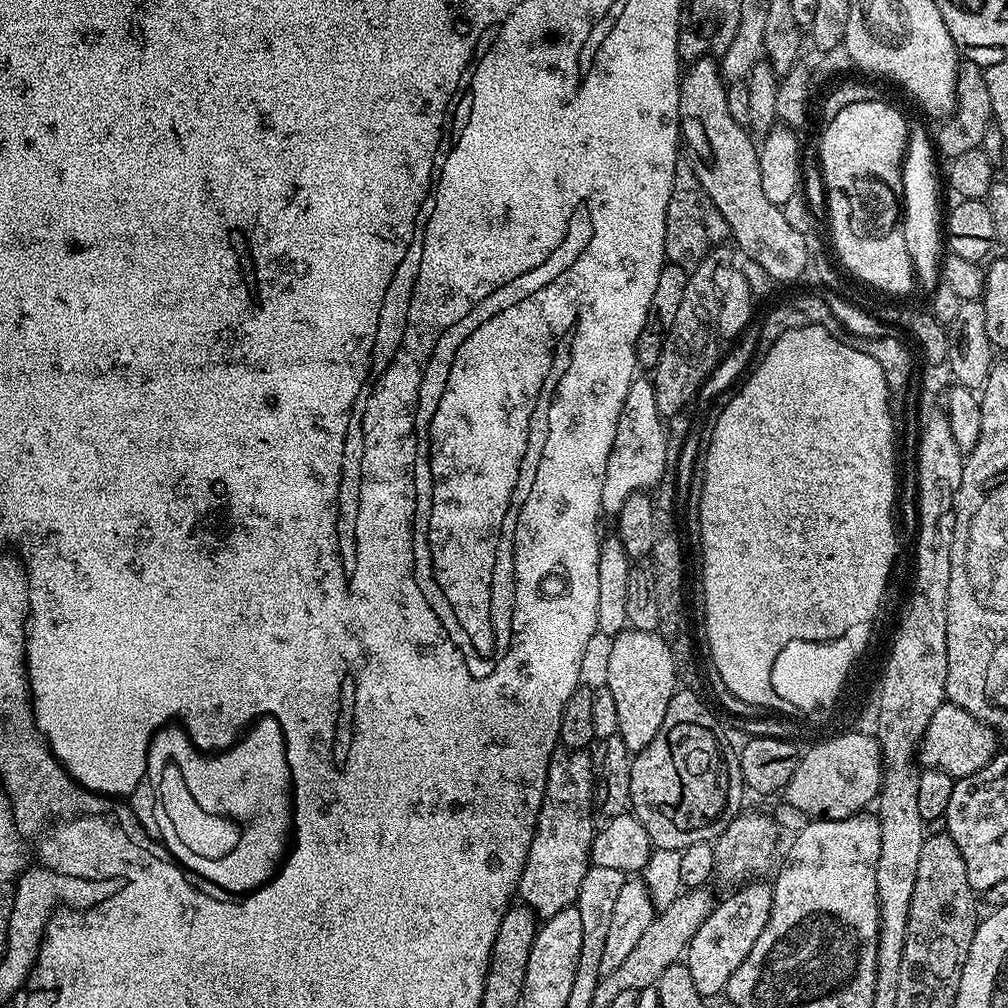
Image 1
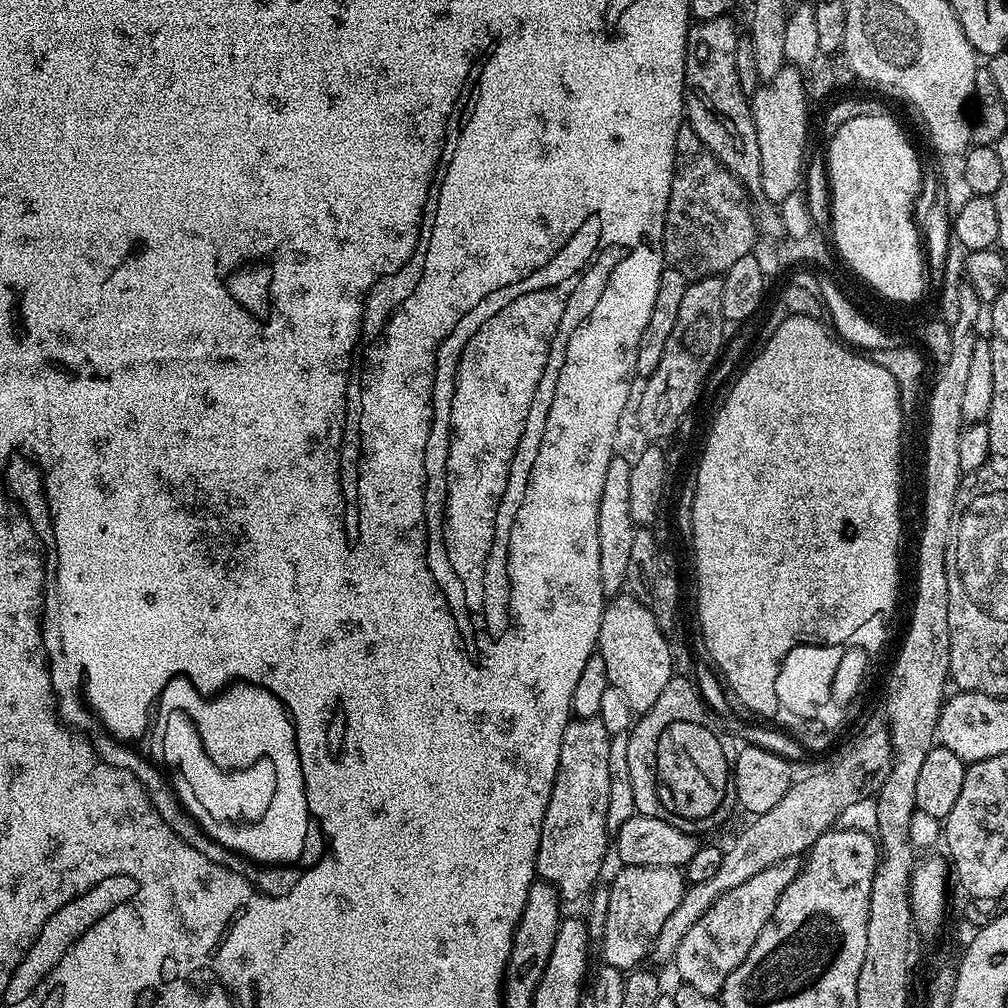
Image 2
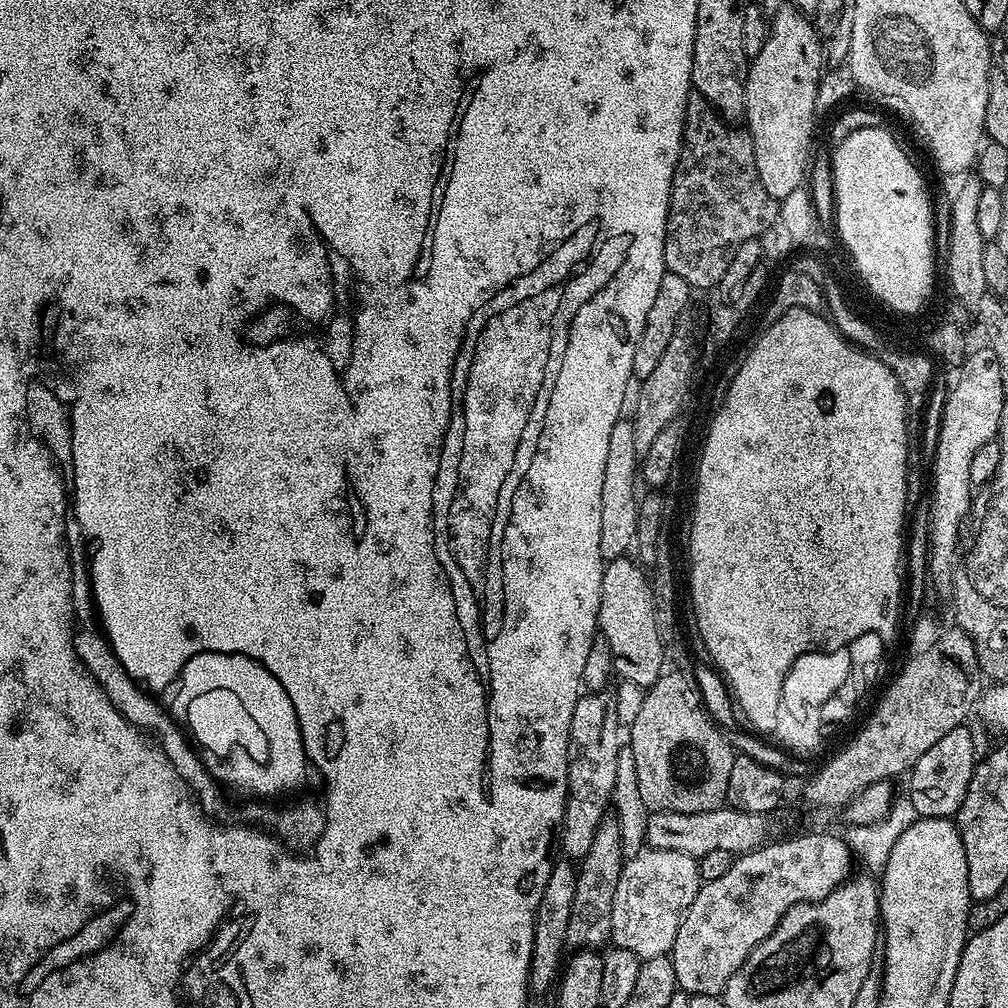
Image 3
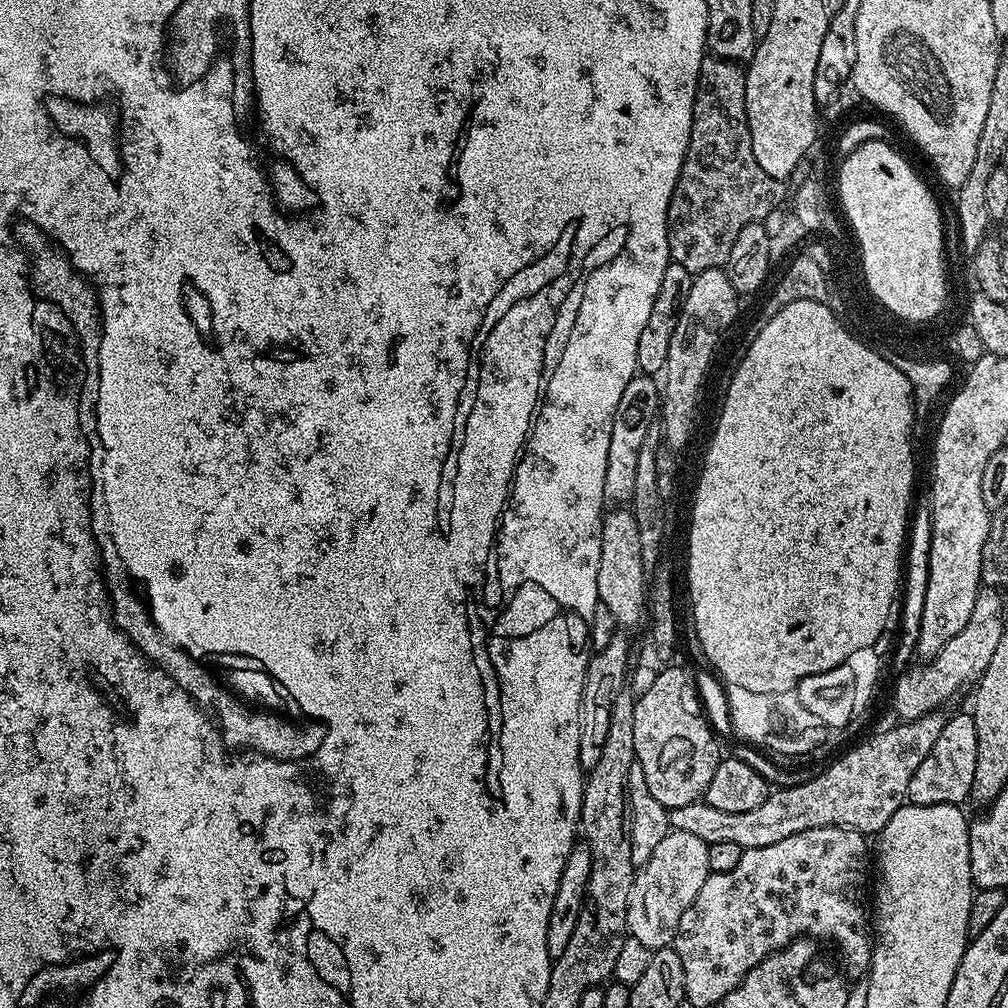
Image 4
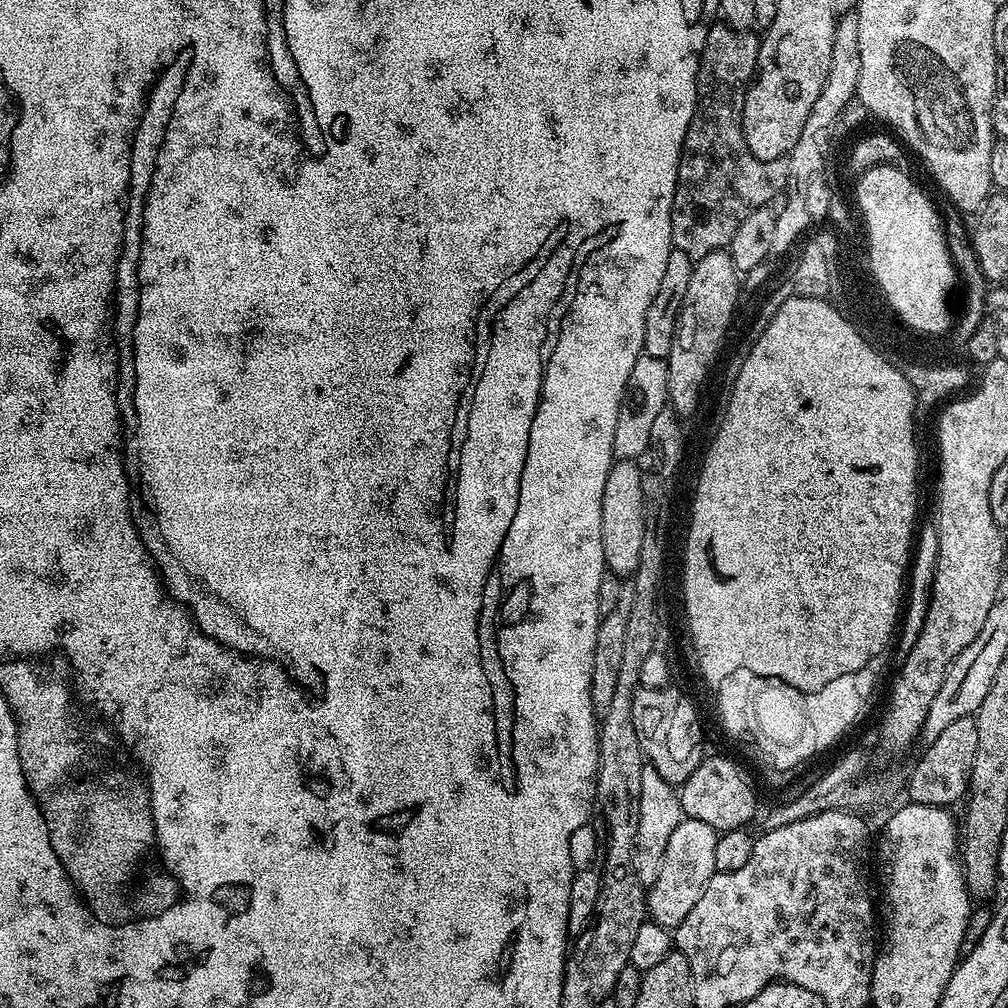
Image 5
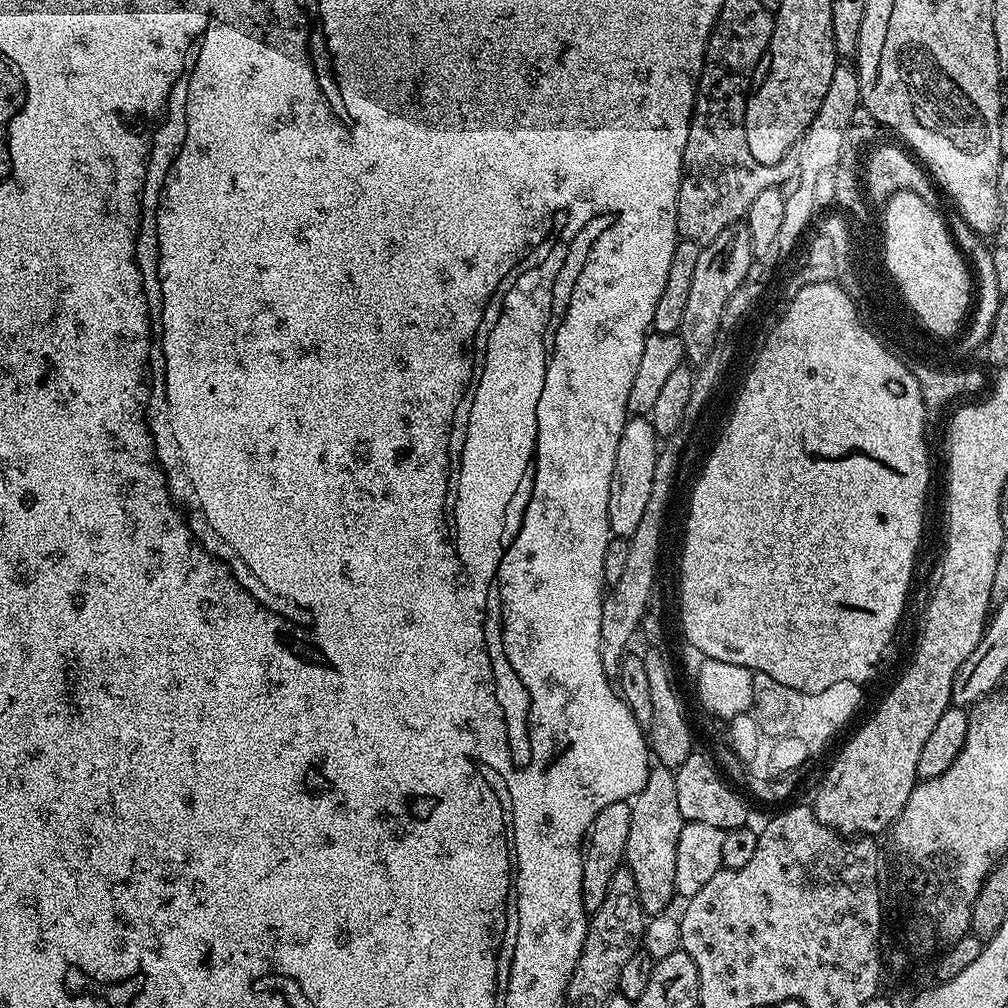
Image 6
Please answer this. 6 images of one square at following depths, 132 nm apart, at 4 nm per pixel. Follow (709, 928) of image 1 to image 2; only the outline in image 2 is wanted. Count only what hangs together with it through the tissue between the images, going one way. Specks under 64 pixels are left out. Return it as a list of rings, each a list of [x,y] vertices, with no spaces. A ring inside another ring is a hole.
[[[791,856],[777,864],[766,866],[754,878],[746,878],[740,886],[726,890],[712,905],[690,926],[686,938],[682,938],[682,946],[678,946],[674,957],[676,972],[683,983],[694,986],[707,996],[719,997],[724,989],[726,978],[742,966],[746,954],[750,954],[750,946],[758,942],[758,934],[762,934],[762,926],[770,922],[774,914],[774,906],[778,906],[778,898],[782,898],[782,890],[794,882],[794,878],[802,867],[797,857]]]

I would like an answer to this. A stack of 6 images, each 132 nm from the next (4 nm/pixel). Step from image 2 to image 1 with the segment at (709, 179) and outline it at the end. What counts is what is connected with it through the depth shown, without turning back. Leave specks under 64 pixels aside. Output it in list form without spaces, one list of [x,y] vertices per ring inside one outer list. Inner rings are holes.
[[[684,158],[677,159],[676,173],[672,183],[670,202],[666,210],[666,242],[664,254],[669,264],[677,264],[686,269],[693,269],[706,254],[721,247],[729,239],[728,223],[722,214],[718,214],[718,206],[710,202],[710,198],[702,190],[696,177],[696,169]]]

